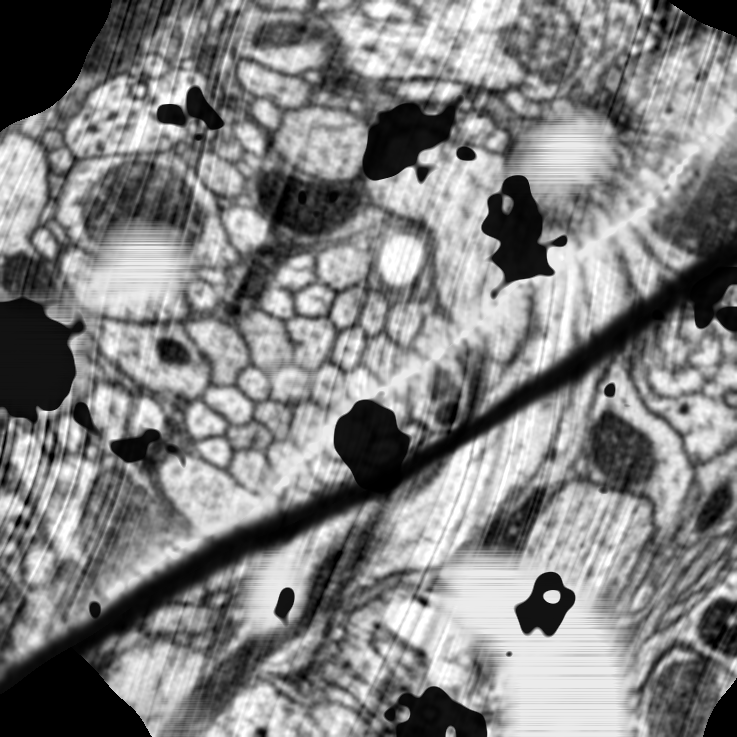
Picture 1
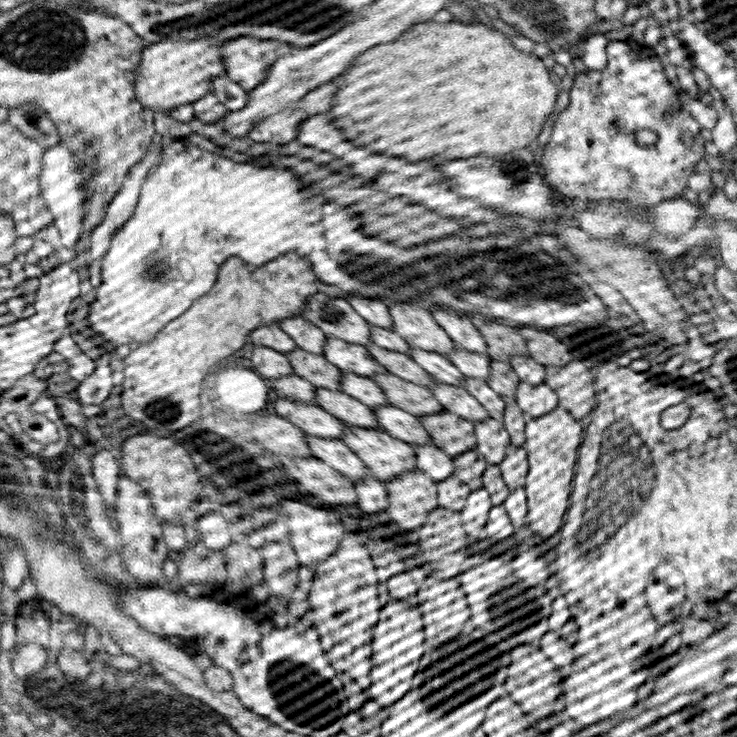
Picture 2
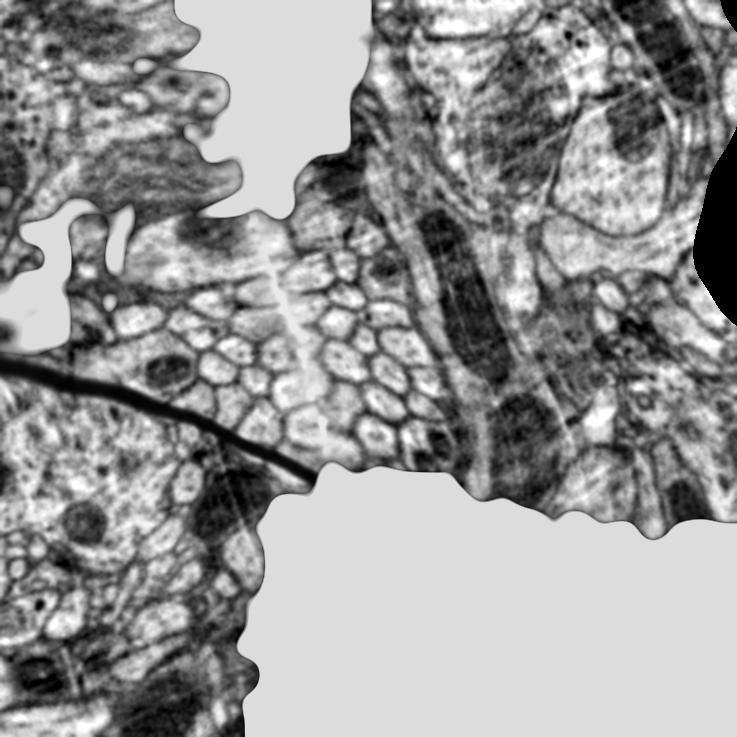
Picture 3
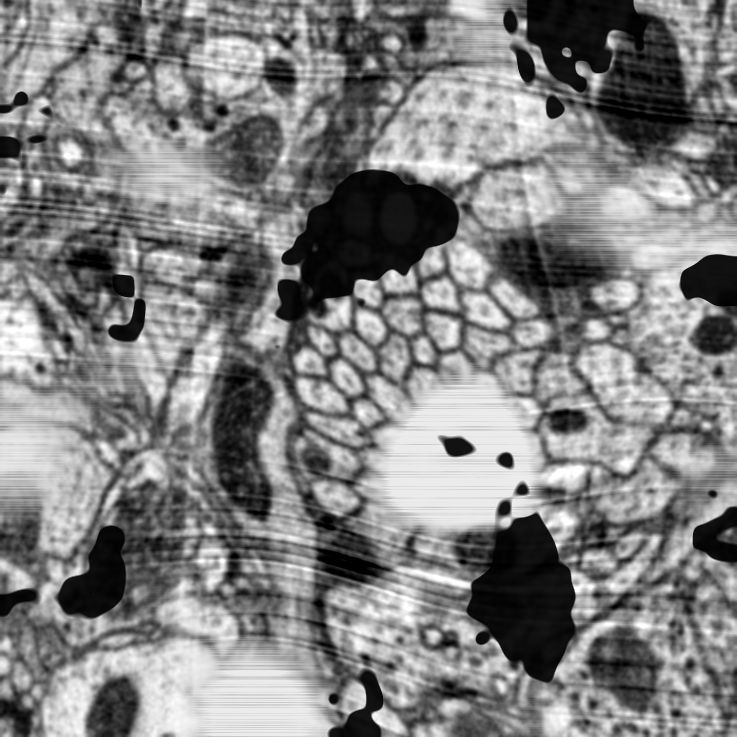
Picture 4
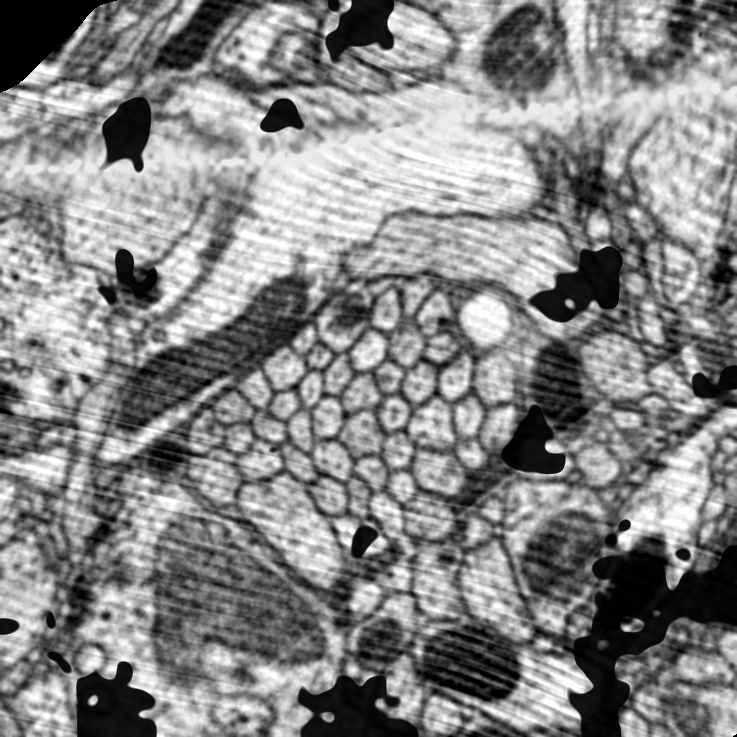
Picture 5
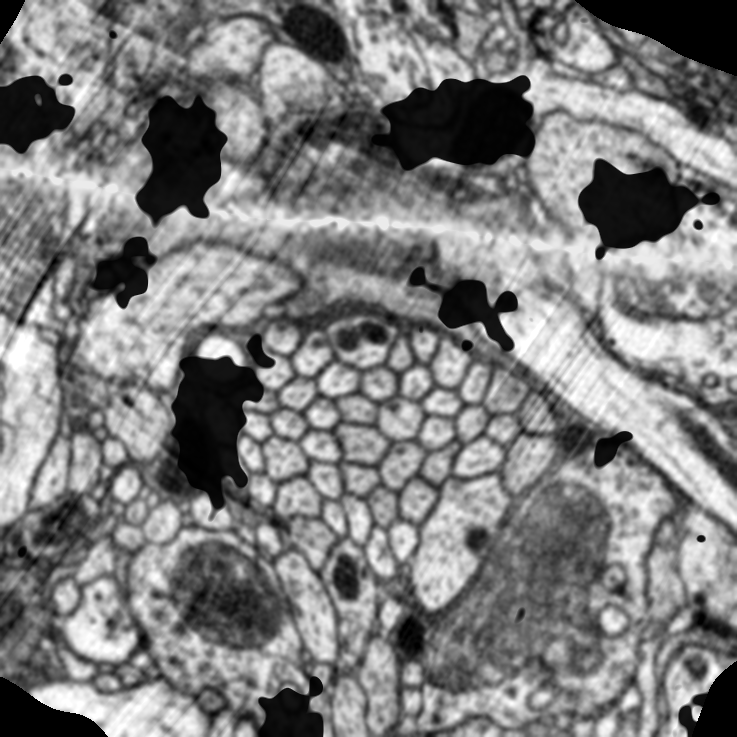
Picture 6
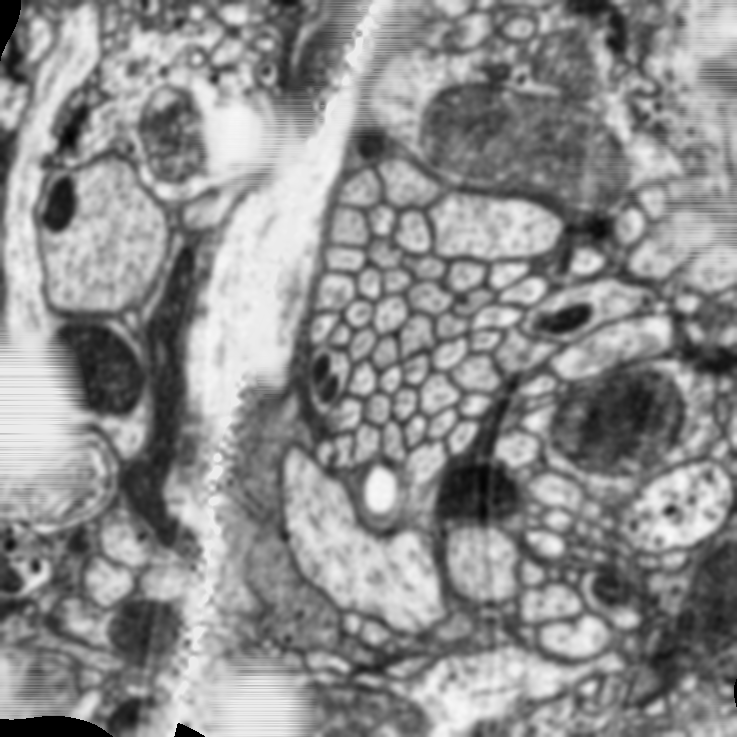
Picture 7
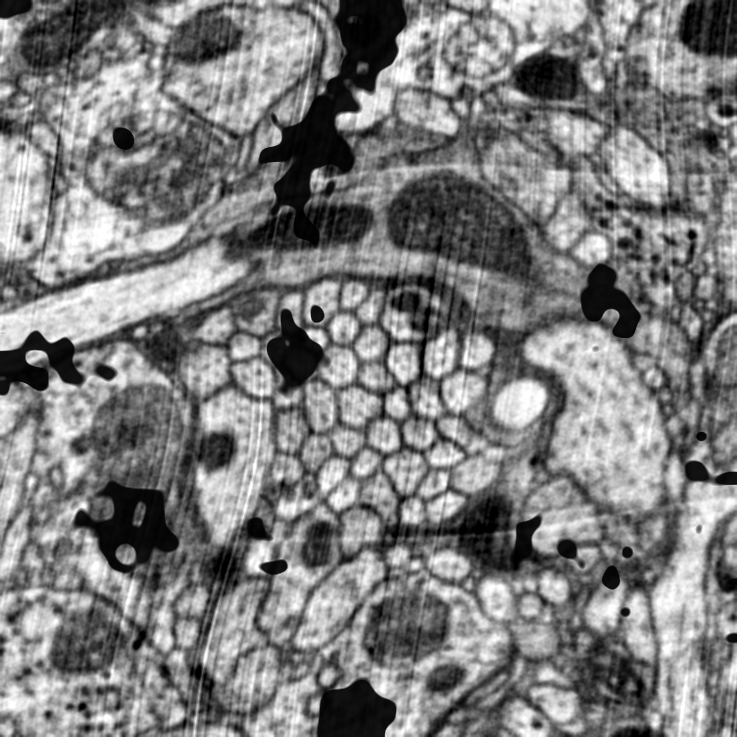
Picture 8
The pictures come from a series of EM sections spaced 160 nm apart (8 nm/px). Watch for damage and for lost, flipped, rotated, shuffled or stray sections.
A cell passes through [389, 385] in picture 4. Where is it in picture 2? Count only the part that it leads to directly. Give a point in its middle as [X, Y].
[461, 402]

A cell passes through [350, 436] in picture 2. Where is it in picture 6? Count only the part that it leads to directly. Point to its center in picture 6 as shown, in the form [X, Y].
[284, 459]

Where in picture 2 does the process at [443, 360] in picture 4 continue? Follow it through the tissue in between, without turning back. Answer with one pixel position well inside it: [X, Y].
[401, 424]

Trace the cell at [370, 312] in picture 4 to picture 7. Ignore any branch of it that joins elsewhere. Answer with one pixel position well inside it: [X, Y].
[363, 379]

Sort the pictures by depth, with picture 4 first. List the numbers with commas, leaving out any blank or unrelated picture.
4, 3, 8, 6, 7, 1, 5, 2

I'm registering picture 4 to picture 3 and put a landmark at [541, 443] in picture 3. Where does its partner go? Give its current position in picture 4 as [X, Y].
[227, 280]

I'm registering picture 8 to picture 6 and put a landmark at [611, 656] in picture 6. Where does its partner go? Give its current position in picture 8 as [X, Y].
[38, 502]

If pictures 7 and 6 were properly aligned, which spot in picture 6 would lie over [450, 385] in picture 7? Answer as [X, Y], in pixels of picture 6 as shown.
[292, 472]

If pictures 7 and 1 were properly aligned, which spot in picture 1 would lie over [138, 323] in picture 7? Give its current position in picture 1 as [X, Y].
[578, 485]

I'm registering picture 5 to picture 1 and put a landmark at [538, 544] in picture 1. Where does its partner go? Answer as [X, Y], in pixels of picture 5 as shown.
[139, 245]

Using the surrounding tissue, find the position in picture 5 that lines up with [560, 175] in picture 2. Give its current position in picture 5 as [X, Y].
[97, 310]

